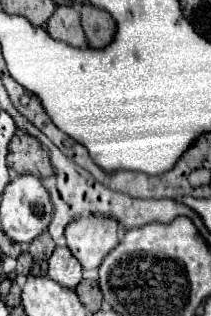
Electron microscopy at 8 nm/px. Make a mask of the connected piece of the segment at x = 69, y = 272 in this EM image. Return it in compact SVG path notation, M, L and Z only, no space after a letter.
M56 247L48 259L48 275L62 287L74 289L82 281L82 265L68 247Z

